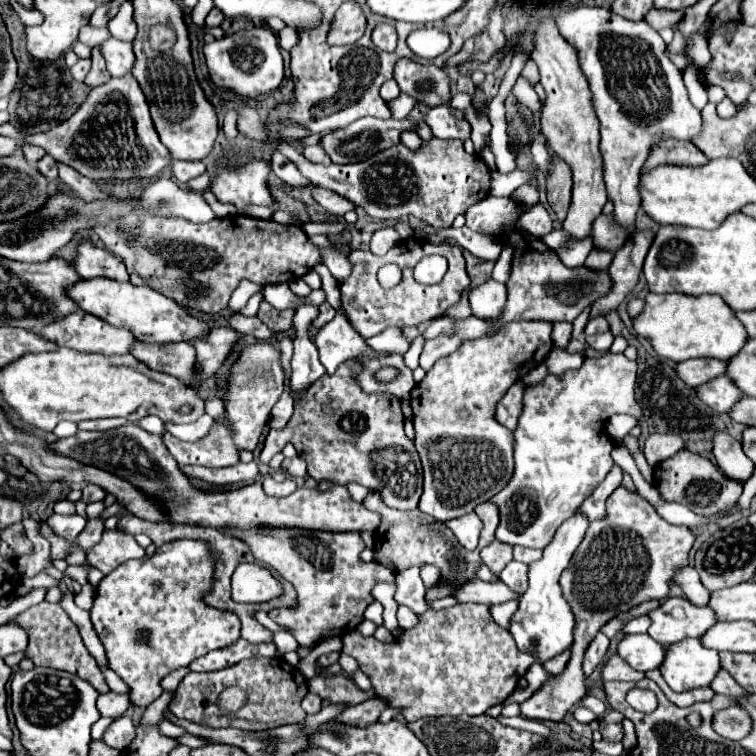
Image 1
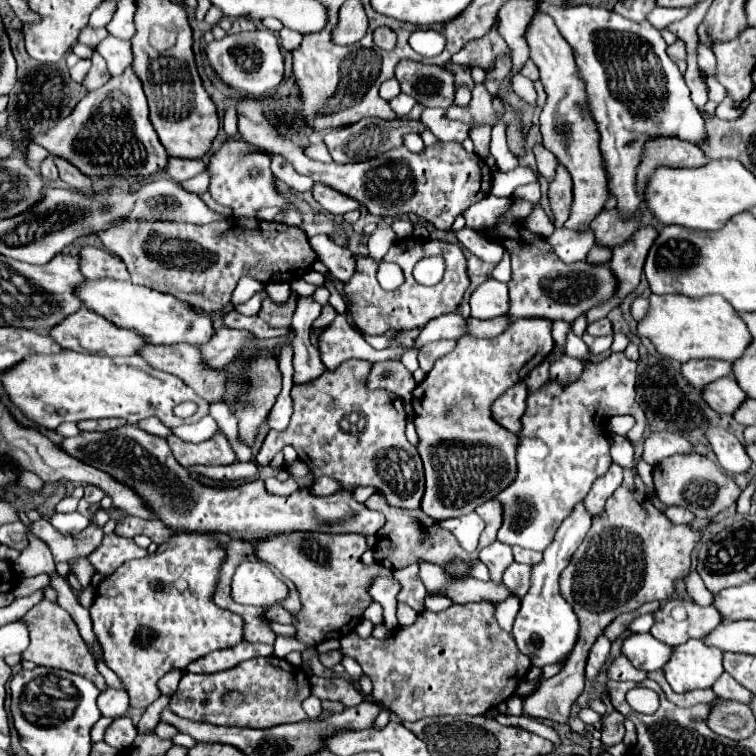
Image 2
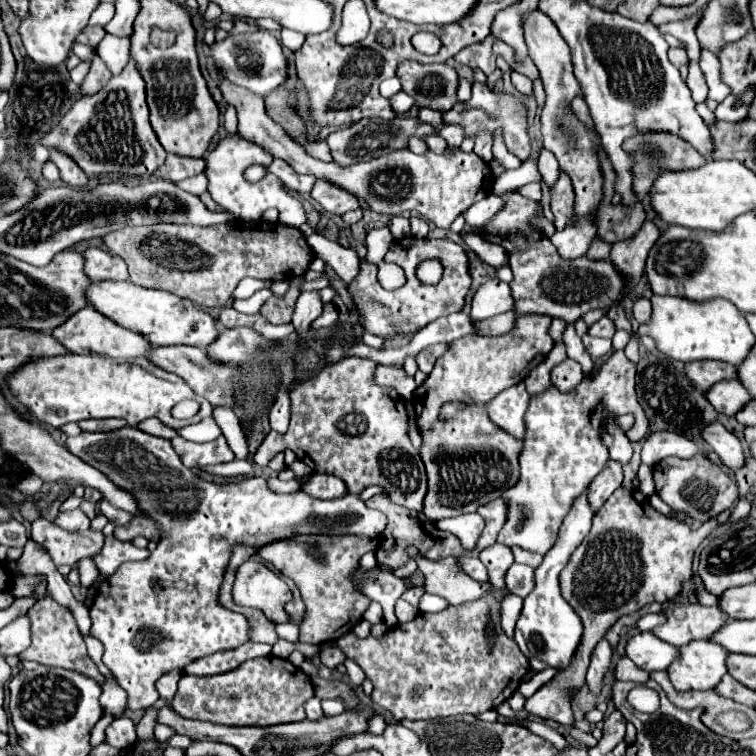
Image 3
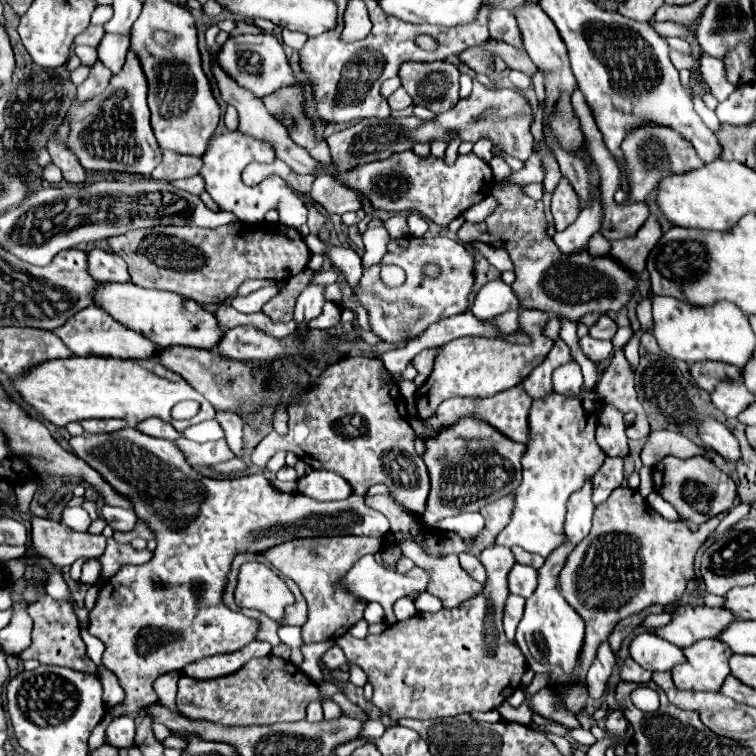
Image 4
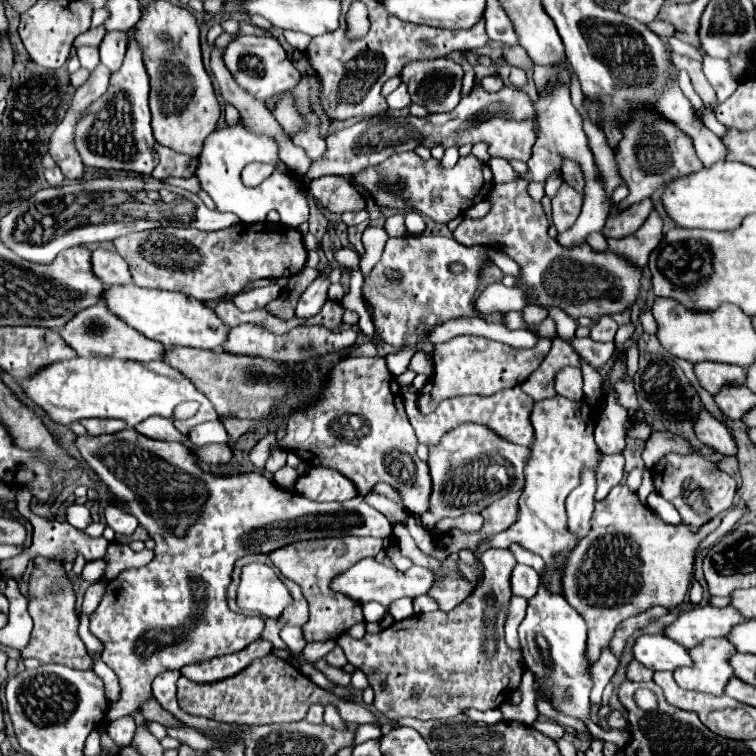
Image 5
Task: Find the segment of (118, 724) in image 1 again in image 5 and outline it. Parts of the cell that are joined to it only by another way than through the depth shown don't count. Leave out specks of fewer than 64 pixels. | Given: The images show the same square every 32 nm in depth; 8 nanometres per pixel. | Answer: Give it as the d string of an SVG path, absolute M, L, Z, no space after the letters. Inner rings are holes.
M124 716L124 718L118 718L114 722L110 722L106 726L106 732L108 736L118 744L118 746L128 746L132 742L132 736L136 732L136 722L132 716Z

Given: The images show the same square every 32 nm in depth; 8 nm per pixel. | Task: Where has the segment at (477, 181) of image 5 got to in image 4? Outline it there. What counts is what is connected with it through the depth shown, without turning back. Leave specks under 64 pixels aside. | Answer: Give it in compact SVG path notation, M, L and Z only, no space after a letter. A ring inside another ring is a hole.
M400 152L386 160L364 164L356 170L334 176L344 184L350 184L358 194L366 196L378 210L418 212L440 226L448 226L492 190L492 170L476 154L458 156L454 166L446 166L442 158L420 158L414 152Z

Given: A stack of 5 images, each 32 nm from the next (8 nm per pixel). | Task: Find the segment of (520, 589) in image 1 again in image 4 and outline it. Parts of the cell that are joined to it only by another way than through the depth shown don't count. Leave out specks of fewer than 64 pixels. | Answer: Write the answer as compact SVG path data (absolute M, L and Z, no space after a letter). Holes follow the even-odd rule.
M514 564L514 568L510 570L510 576L508 576L508 584L510 584L512 594L528 598L528 596L532 596L532 592L538 586L538 572L530 566Z

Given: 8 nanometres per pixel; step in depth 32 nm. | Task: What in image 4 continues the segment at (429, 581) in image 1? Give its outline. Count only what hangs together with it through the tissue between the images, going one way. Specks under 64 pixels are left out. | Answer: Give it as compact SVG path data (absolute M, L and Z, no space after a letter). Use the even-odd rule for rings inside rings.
M404 538L402 556L410 558L414 564L418 564L420 568L426 568L430 572L430 590L428 592L432 596L440 598L444 608L454 608L454 606L462 604L464 600L470 600L470 596L474 596L474 592L478 592L478 588L482 588L480 582L470 578L460 568L456 554L436 558L436 556L422 552L422 548L418 544L414 544L414 540Z

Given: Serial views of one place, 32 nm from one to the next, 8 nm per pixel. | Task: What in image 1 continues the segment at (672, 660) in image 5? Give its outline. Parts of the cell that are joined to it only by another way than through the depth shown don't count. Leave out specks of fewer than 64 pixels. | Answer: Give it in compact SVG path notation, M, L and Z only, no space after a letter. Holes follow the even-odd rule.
M630 634L618 644L618 654L636 670L648 672L660 668L666 658L666 646L658 644L650 634Z

